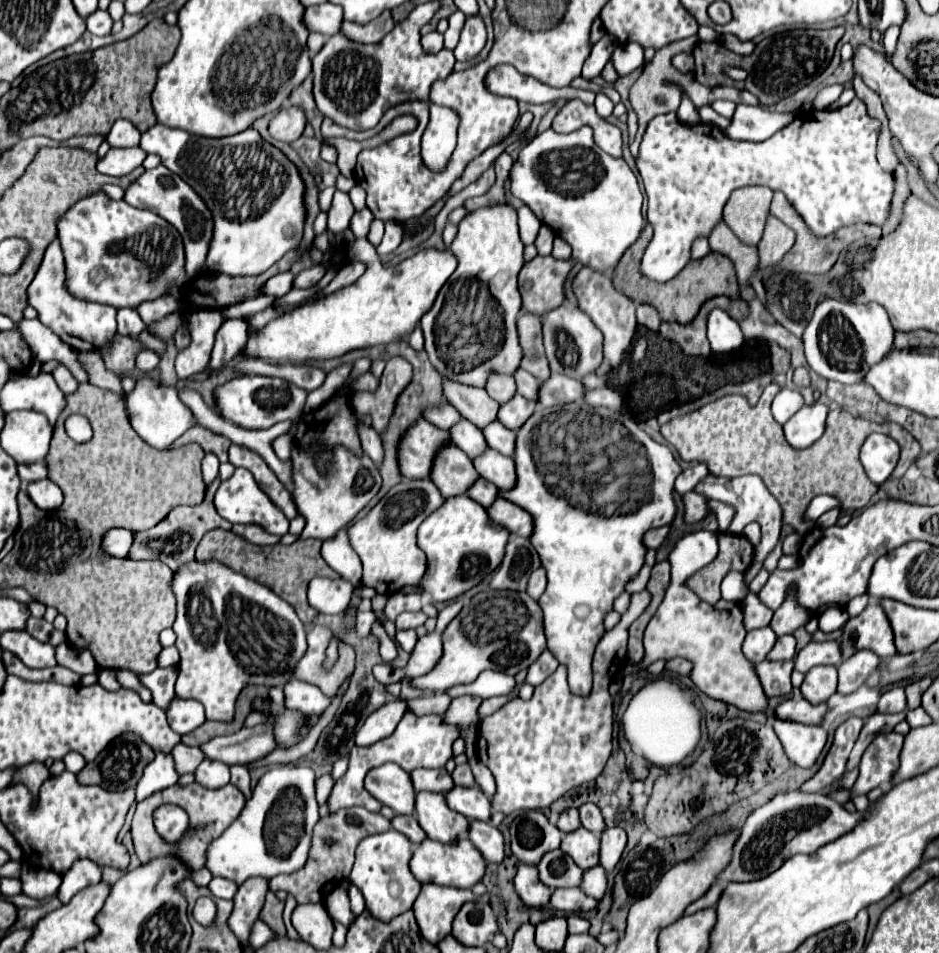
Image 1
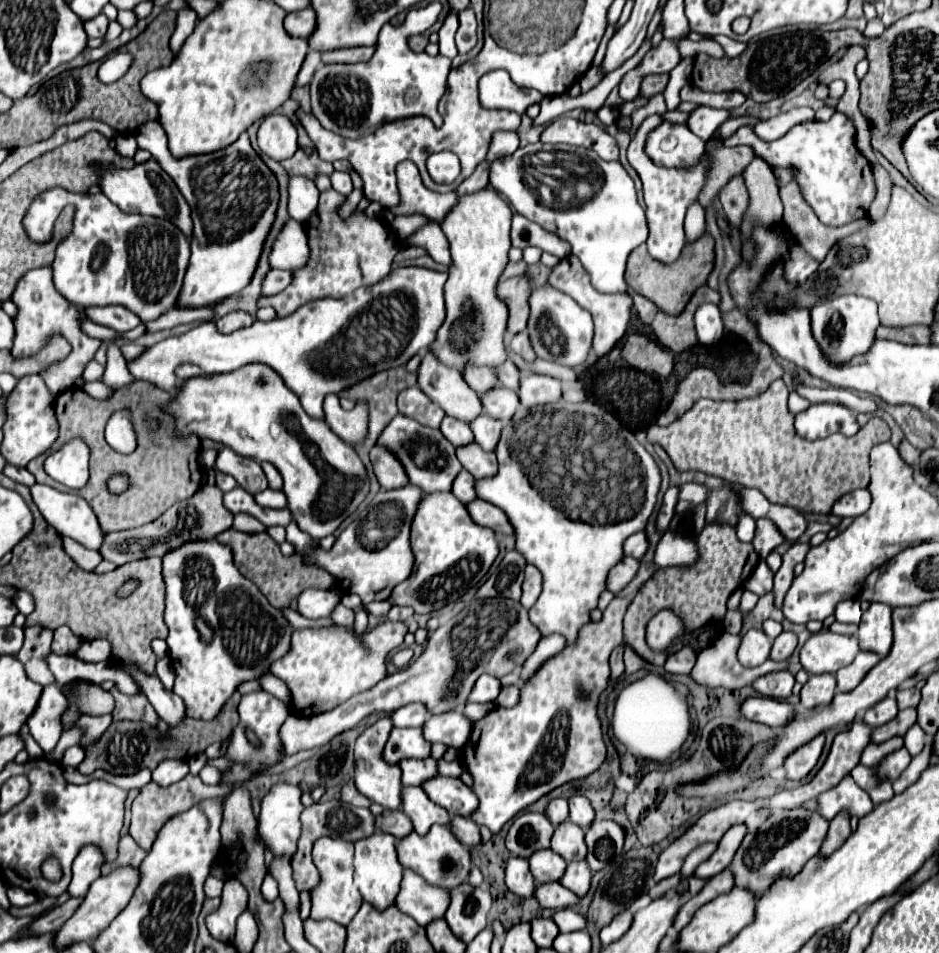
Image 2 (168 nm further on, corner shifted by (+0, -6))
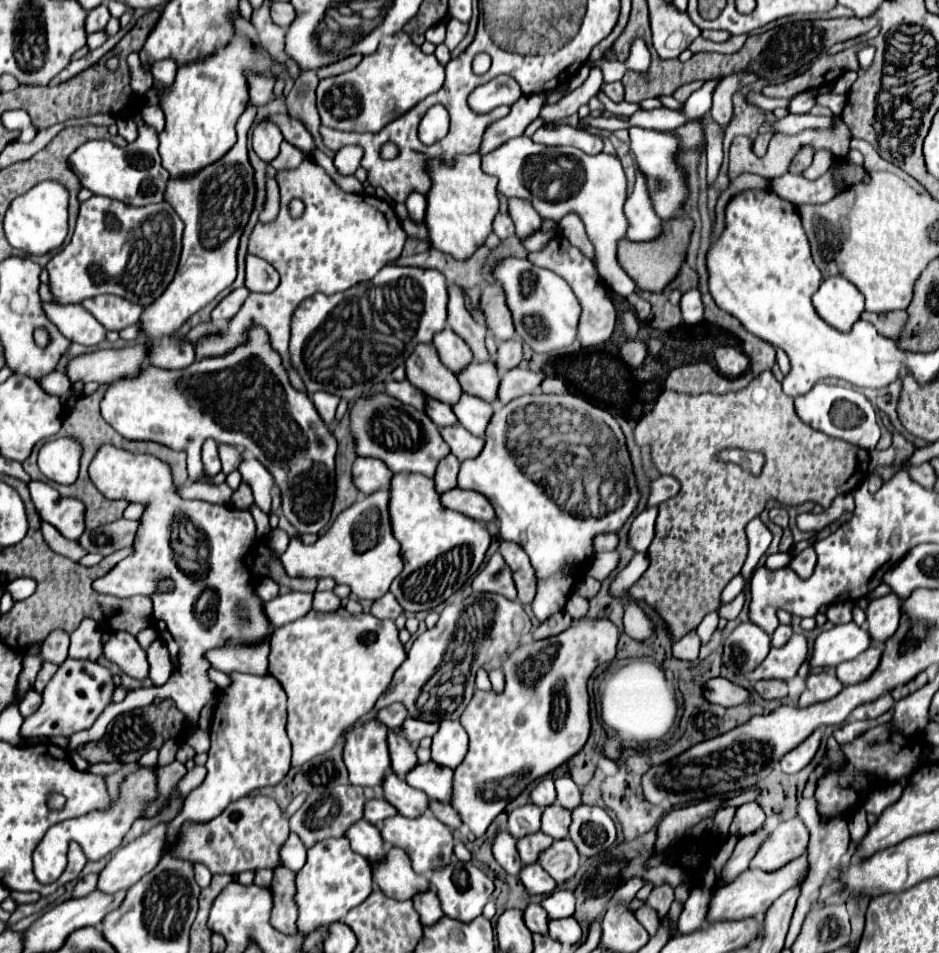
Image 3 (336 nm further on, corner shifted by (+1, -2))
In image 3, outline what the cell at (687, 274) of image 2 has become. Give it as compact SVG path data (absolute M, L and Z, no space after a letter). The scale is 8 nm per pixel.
M679 217L679 219L665 221L663 235L655 241L633 243L633 241L621 239L619 249L617 249L619 265L637 283L637 289L651 291L651 293L663 291L677 277L677 271L681 269L681 263L687 257L687 247L689 247L689 241L691 241L691 233L693 233L693 221L689 217Z

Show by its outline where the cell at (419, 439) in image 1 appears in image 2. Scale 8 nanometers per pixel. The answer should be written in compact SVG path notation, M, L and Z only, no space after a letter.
M374 447L370 451L370 461L382 489L398 489L408 485L406 471L402 471L398 459L394 459L394 455L390 455L390 451L386 451L384 447Z

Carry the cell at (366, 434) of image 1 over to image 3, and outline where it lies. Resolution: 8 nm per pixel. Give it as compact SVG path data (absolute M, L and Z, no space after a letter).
M319 391L319 393L315 393L315 395L311 397L311 401L315 403L321 419L323 419L327 425L333 425L333 421L335 421L335 405L339 405L337 395L329 395L329 393Z

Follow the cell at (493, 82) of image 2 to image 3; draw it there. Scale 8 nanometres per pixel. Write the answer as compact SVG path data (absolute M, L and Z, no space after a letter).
M499 75L485 85L479 85L469 95L469 107L475 113L489 113L499 105L511 107L521 97L521 87L509 75Z

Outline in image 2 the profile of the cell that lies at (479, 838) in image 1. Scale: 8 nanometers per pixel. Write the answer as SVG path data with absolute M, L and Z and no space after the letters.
M456 815L456 817L452 817L452 821L448 825L464 845L470 847L470 845L478 845L480 843L480 831L478 831L478 827L476 827L476 823L472 819Z

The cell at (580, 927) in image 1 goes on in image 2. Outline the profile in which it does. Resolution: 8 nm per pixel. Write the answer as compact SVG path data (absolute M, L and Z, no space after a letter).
M562 909L562 911L556 911L554 913L554 923L558 925L560 933L570 933L570 931L580 931L586 927L586 921L584 917L574 911L574 909Z

